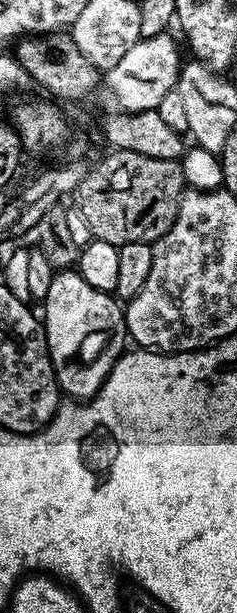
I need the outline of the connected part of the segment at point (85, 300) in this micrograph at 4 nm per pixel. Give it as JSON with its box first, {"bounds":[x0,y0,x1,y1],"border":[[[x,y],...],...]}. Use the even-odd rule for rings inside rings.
{"bounds":[44,268,127,400],"border":[[[71,268],[55,273],[44,306],[46,343],[59,391],[70,400],[94,398],[106,383],[118,357],[127,349],[126,316],[119,299],[113,293],[92,288],[77,269]]]}

